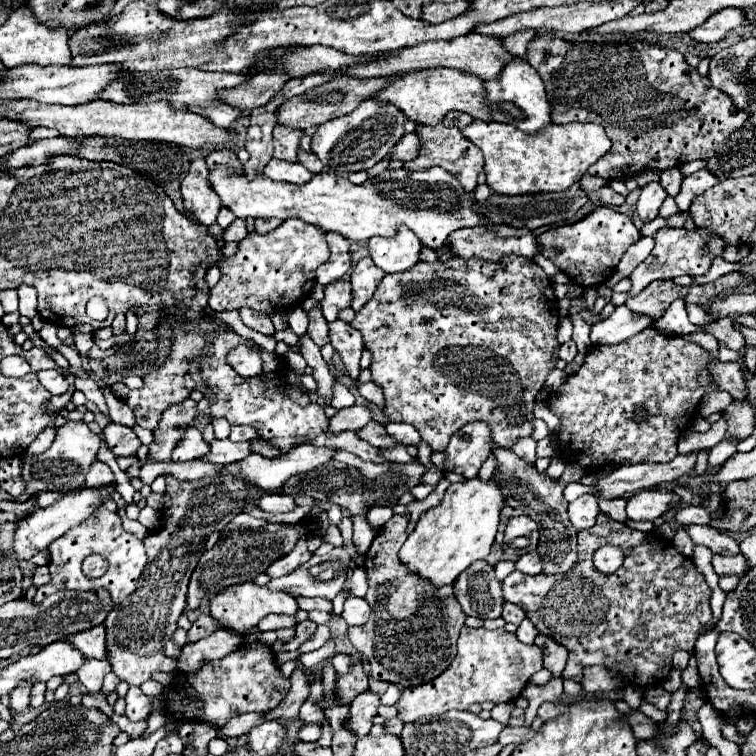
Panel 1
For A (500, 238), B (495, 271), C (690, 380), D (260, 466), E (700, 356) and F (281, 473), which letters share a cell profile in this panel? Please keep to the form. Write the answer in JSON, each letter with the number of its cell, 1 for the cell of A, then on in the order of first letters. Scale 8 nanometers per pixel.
{"A":1,"B":2,"C":3,"D":4,"E":3,"F":4}

